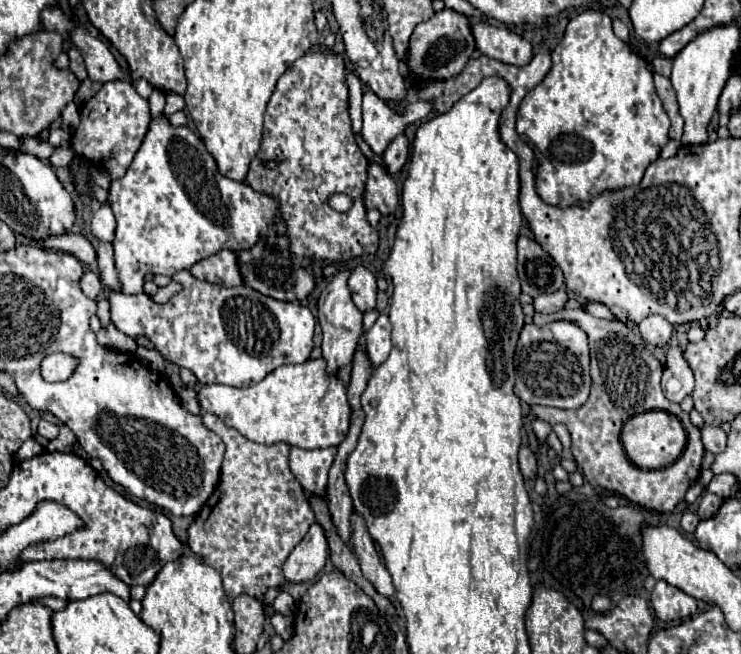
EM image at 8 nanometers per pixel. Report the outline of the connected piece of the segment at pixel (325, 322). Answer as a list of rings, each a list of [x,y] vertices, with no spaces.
[[[350,271],[338,273],[326,285],[326,289],[320,293],[320,299],[318,299],[318,321],[322,325],[322,337],[324,337],[322,355],[326,359],[328,373],[338,373],[340,367],[346,367],[352,361],[352,355],[358,347],[358,339],[362,333],[362,313],[352,303],[352,297],[350,297],[350,291],[346,285],[348,277],[350,277]]]

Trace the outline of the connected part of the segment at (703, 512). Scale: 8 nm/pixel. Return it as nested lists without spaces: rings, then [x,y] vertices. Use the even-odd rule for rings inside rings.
[[[704,491],[704,495],[700,497],[700,505],[698,505],[698,515],[704,519],[704,517],[710,517],[714,515],[722,505],[722,499],[710,491]]]

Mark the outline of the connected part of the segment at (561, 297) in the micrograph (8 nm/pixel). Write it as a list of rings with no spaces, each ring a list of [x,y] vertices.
[[[558,289],[556,293],[548,293],[548,295],[540,295],[534,299],[534,309],[538,313],[554,313],[564,309],[568,303],[568,293],[566,289]]]

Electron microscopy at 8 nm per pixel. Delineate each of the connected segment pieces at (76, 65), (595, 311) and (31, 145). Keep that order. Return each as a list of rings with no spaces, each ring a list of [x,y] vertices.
[[[70,47],[68,55],[70,55],[70,69],[72,69],[72,73],[74,73],[80,81],[84,81],[84,79],[88,77],[88,73],[86,73],[86,65],[84,65],[84,59],[82,59],[80,51],[78,51],[76,47]]]
[[[586,303],[586,311],[592,313],[594,317],[604,317],[604,319],[608,319],[608,321],[616,321],[616,319],[618,319],[618,317],[616,317],[606,305],[602,305],[602,303]]]
[[[28,137],[28,139],[22,139],[22,149],[26,149],[28,153],[36,155],[38,159],[42,161],[48,161],[48,157],[54,153],[54,147],[50,143],[44,143],[40,141],[38,137]]]

